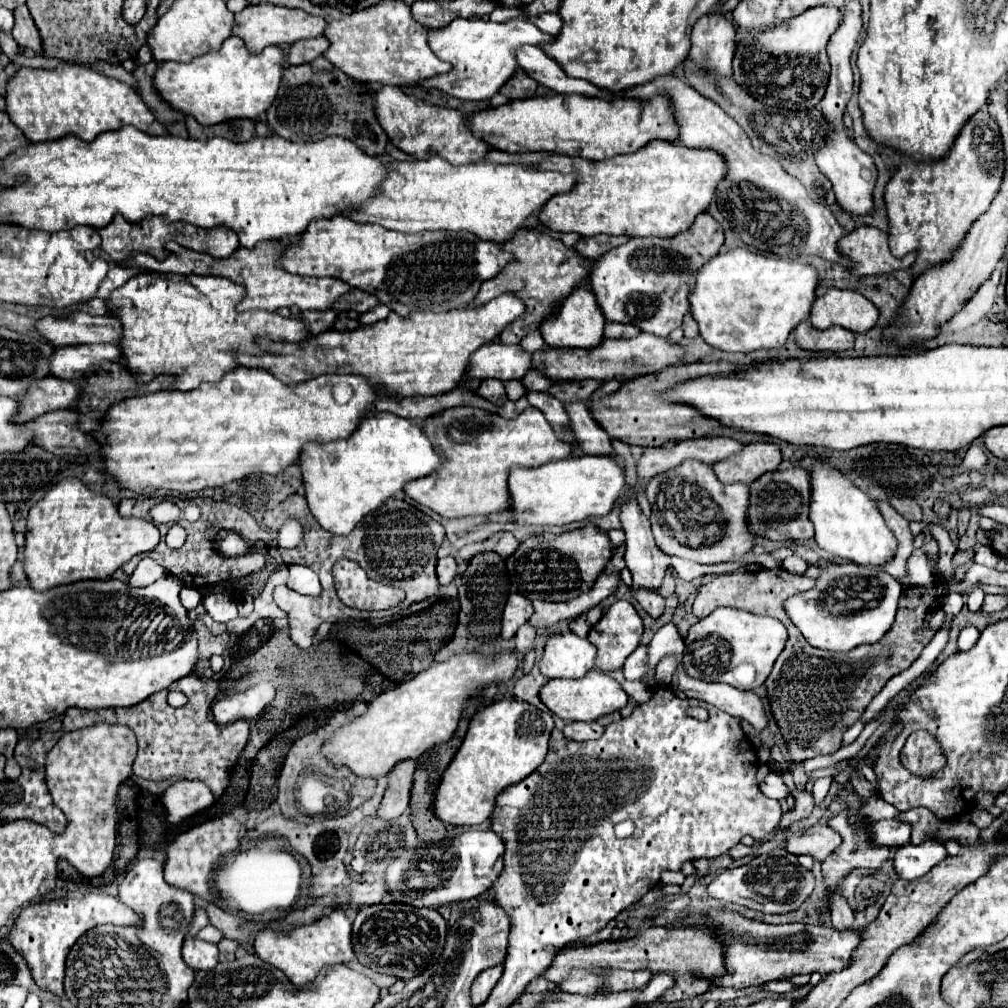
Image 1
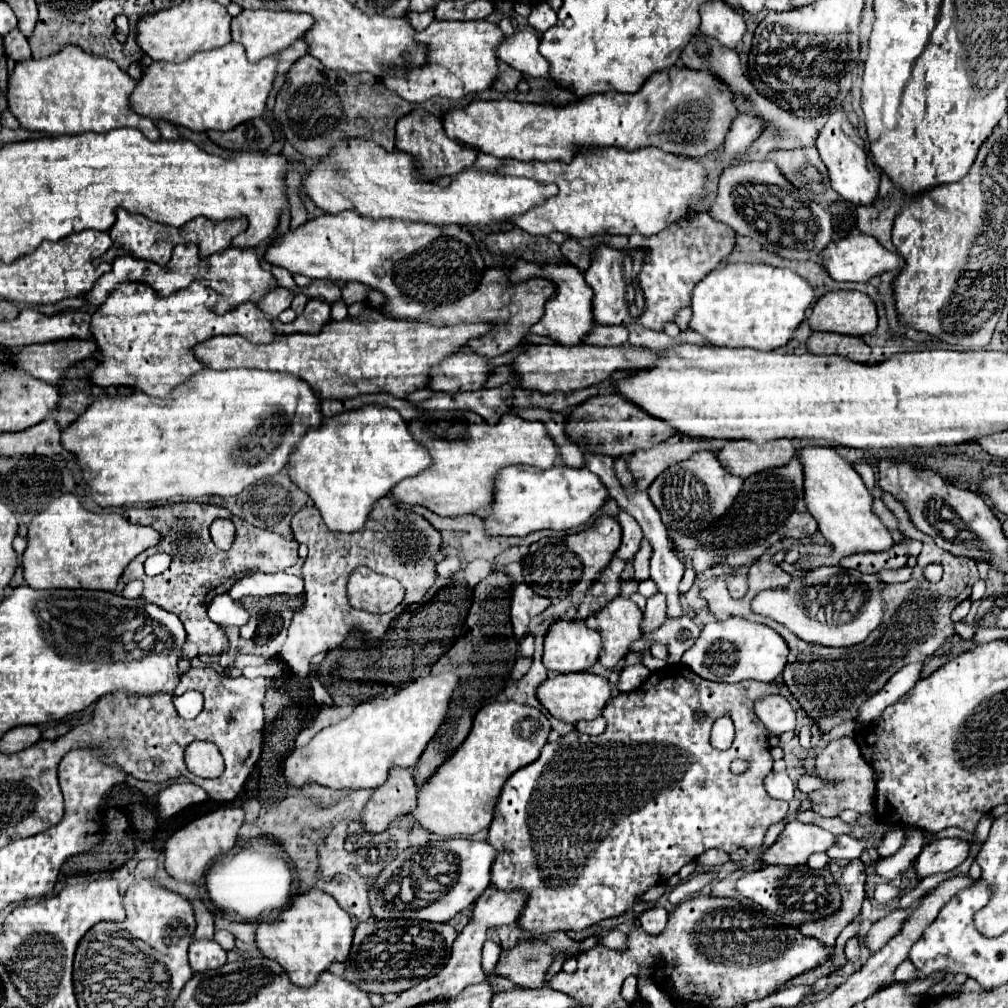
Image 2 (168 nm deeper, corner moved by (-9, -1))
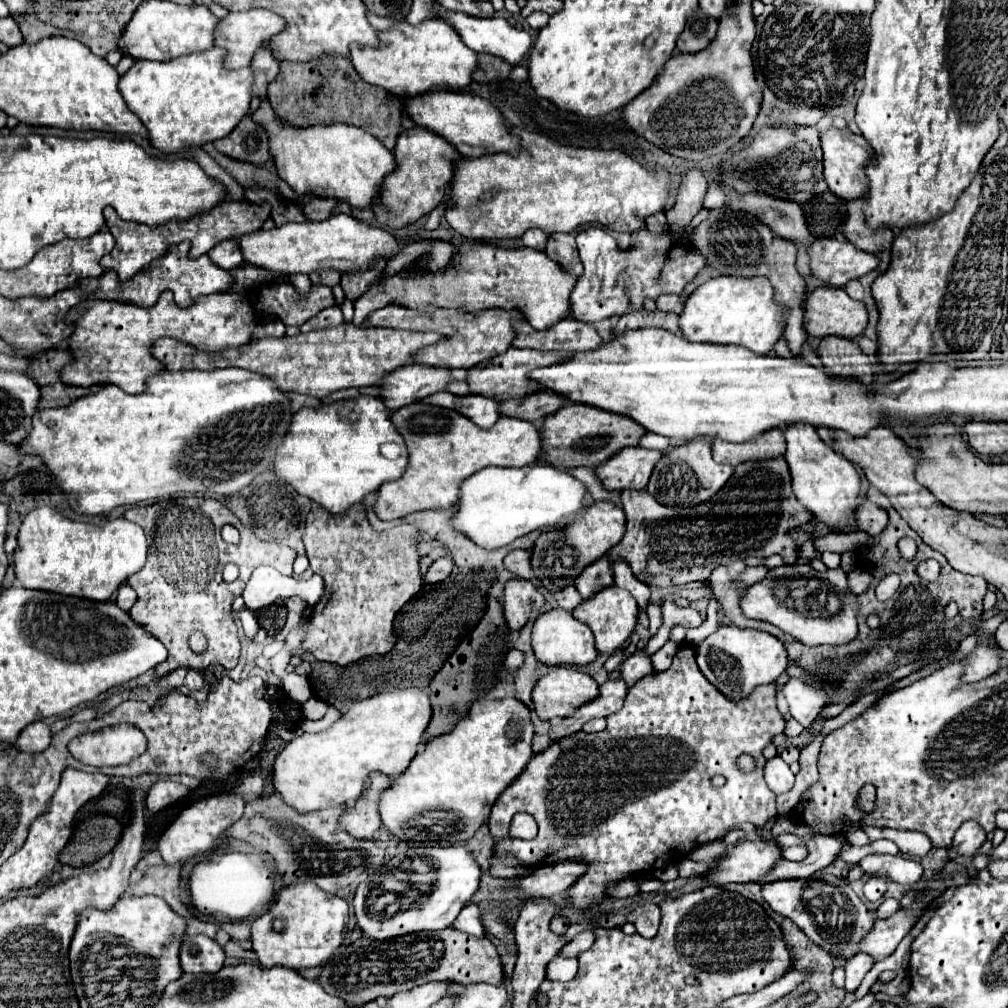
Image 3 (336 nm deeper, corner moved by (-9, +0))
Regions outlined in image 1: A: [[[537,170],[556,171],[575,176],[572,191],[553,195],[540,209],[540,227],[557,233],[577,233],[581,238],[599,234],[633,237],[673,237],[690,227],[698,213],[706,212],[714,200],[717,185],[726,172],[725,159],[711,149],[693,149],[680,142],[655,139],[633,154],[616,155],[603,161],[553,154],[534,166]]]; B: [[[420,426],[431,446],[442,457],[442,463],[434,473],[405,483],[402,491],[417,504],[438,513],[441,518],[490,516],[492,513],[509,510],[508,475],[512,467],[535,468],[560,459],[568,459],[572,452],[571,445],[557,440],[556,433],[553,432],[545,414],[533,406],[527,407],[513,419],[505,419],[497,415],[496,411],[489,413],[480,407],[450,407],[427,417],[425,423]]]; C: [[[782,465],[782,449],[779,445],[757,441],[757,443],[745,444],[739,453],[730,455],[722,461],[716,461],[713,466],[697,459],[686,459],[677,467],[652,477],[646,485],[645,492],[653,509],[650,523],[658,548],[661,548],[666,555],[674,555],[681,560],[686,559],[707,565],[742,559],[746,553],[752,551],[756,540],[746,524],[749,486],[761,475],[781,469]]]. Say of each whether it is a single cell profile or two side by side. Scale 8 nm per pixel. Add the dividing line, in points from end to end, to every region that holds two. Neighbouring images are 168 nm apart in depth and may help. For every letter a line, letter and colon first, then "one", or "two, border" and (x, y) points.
A: one
B: one
C: two, border (712, 466), (712, 471), (723, 483), (743, 482), (748, 486)

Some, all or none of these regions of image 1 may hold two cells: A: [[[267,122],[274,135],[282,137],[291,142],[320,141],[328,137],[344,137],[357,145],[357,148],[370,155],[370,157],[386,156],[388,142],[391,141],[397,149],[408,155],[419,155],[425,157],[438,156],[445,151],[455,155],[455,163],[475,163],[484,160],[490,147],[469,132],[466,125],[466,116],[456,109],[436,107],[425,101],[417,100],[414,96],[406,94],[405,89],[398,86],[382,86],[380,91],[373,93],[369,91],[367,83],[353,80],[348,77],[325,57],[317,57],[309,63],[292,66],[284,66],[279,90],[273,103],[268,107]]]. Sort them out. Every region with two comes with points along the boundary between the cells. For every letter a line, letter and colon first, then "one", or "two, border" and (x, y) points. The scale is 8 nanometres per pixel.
A: two, border (373, 93), (375, 116), (389, 140)

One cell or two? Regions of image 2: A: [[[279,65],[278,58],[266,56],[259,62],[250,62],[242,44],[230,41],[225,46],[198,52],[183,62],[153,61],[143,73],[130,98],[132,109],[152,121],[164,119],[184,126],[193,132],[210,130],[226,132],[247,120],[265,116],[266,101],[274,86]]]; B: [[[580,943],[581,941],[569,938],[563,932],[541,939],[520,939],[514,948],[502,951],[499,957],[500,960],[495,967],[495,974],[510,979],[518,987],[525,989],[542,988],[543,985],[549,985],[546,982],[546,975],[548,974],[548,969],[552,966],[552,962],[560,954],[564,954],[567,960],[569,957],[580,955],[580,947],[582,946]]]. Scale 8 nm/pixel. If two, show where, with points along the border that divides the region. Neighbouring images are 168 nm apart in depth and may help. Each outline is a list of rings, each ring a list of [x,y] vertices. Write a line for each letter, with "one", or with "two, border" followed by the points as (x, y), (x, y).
A: one
B: one

